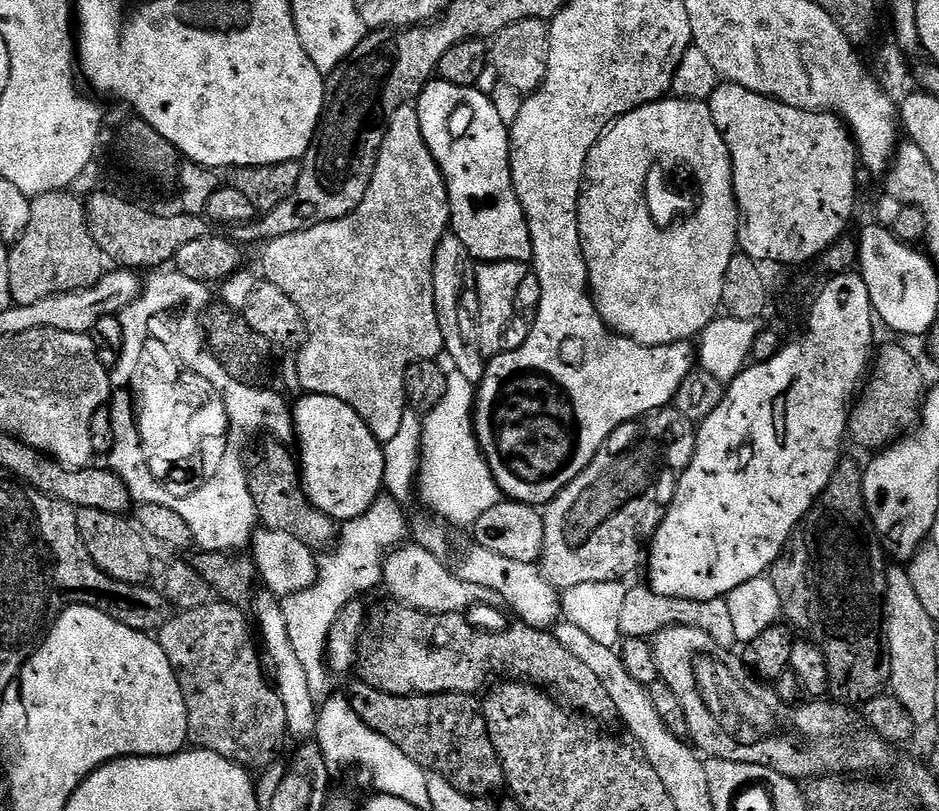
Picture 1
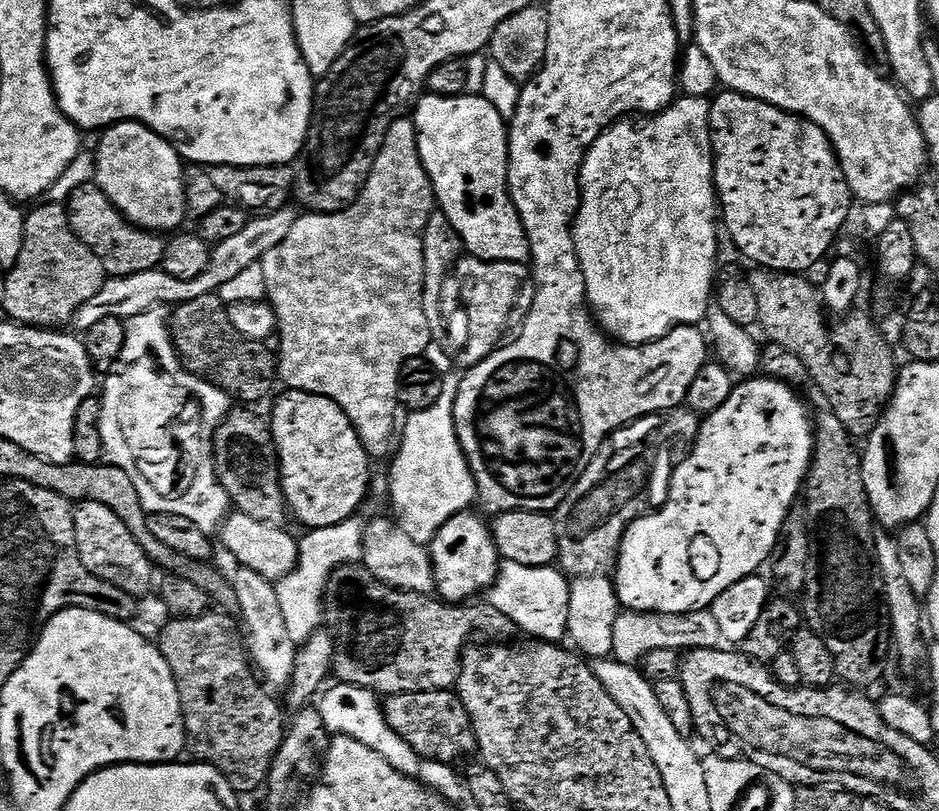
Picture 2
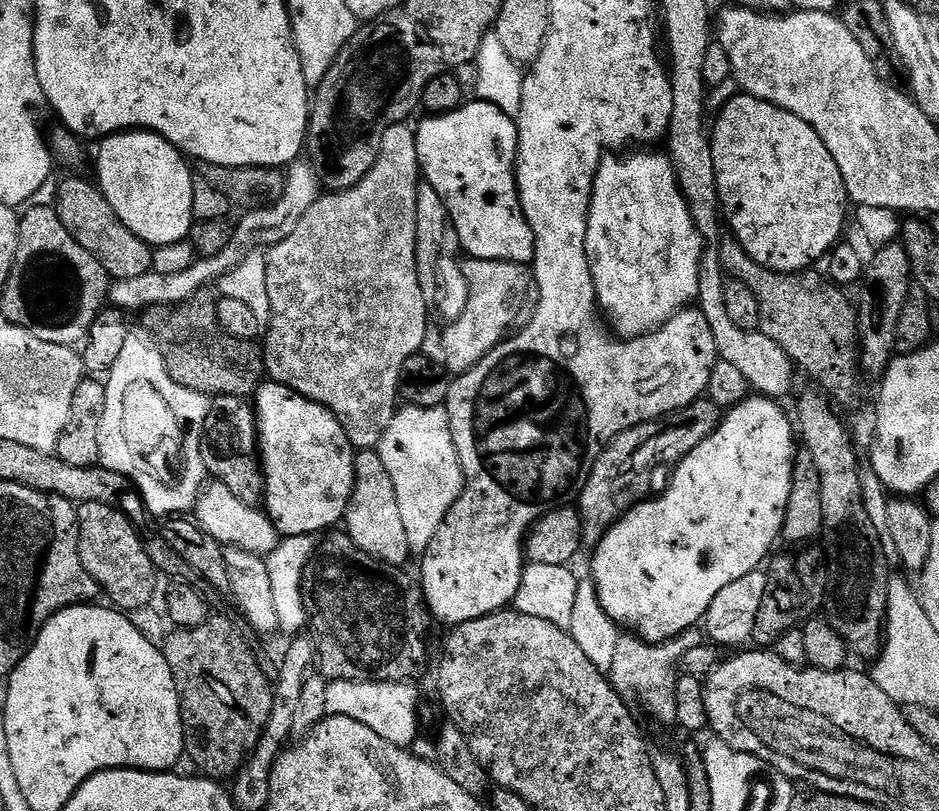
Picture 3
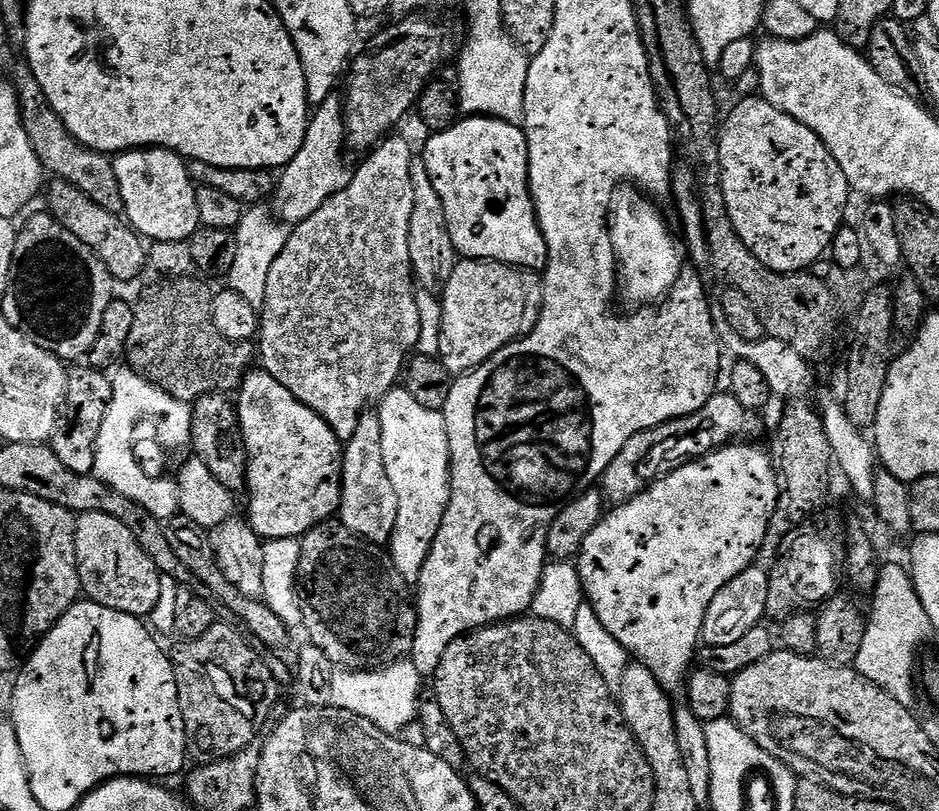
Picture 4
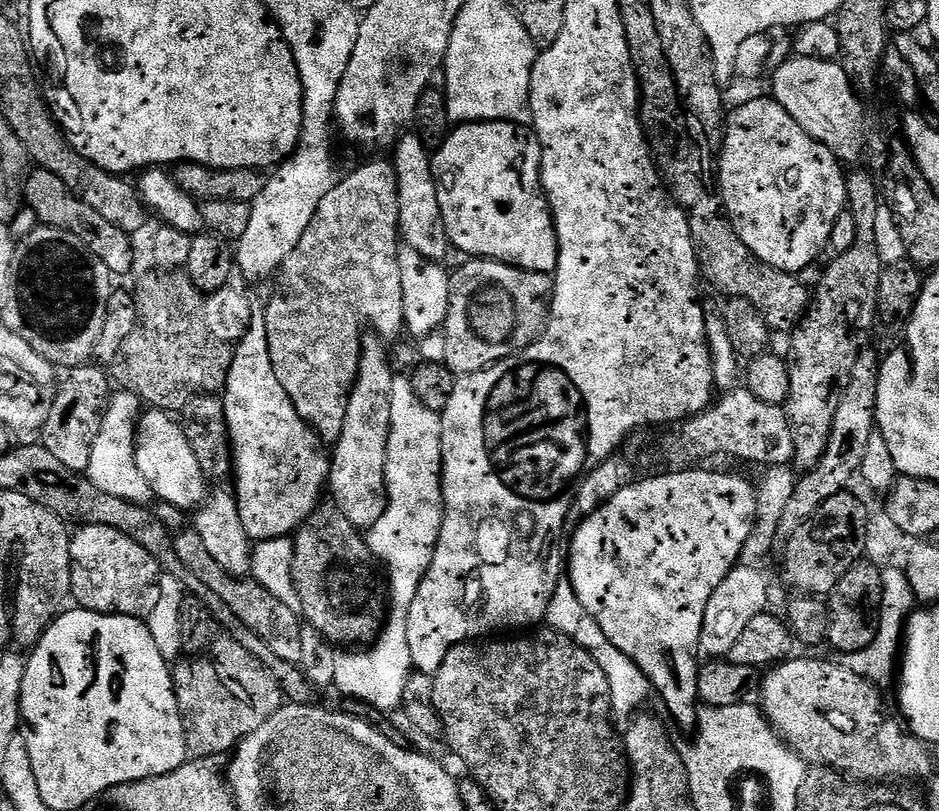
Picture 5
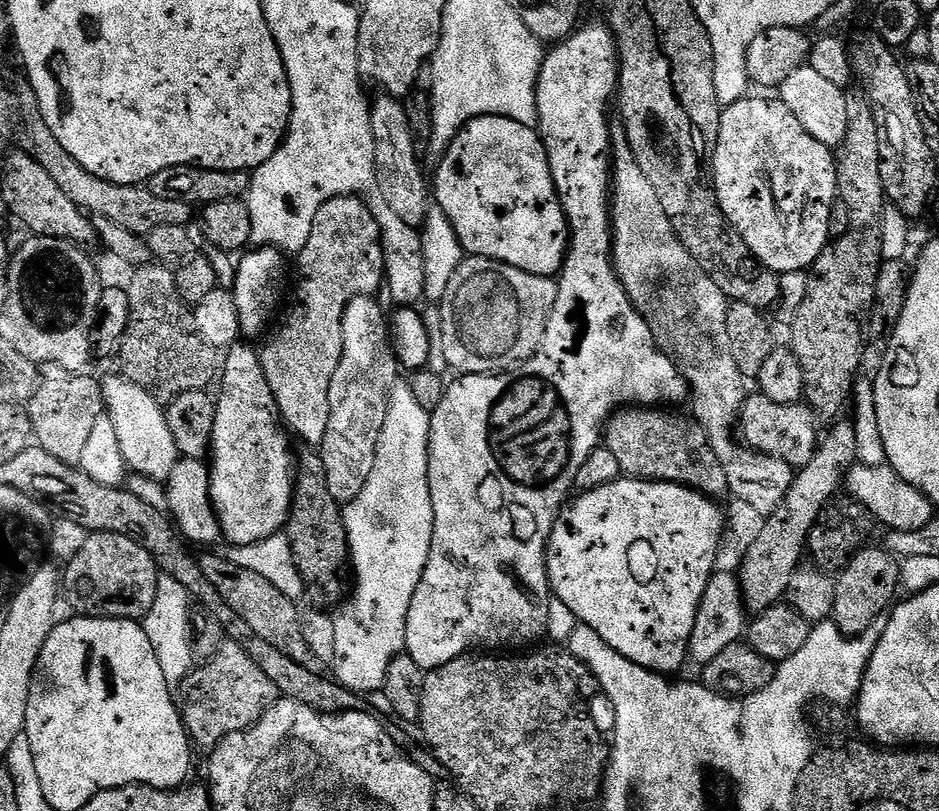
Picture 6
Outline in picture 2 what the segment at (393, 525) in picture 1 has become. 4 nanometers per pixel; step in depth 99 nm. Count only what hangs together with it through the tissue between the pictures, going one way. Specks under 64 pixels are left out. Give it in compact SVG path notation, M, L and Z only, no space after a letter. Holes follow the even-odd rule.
M353 518L338 522L338 526L313 528L305 531L304 537L299 537L300 557L294 570L290 570L286 578L275 581L278 603L282 605L282 618L286 618L286 634L290 634L298 646L306 643L310 634L322 626L324 591L332 573L338 568L355 565L363 557L365 527L365 521Z

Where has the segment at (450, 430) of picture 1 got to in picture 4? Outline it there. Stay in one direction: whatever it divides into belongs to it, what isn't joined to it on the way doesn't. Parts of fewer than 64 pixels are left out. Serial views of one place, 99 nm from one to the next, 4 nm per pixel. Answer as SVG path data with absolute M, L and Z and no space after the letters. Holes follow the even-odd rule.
M397 386L391 388L384 399L379 401L378 415L382 422L382 458L386 462L386 474L390 478L390 483L394 485L394 494L398 494L398 518L394 522L390 541L390 549L392 548L390 563L398 570L398 574L402 574L402 578L416 582L420 579L420 571L442 526L442 518L450 502L452 459L444 413L426 410L426 406L420 405L406 389Z

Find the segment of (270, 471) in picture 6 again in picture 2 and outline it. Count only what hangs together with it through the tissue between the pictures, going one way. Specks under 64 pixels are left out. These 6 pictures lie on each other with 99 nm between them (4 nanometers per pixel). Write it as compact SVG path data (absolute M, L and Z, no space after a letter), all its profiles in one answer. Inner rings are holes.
M291 390L281 391L281 396L275 397L276 405L272 408L272 416L270 415L270 423L272 425L272 437L276 443L276 453L280 459L280 481L282 482L282 490L284 491L284 501L288 503L289 513L293 517L297 516L305 525L305 529L325 528L326 526L338 526L338 522L346 522L353 519L357 515L356 512L360 508L360 503L364 500L364 495L368 492L368 483L372 480L373 461L370 459L368 451L362 446L362 442L358 438L356 428L350 422L350 418L346 418L346 414L342 410L342 406L338 406L330 398L319 396L318 394L310 394L309 392L293 392Z

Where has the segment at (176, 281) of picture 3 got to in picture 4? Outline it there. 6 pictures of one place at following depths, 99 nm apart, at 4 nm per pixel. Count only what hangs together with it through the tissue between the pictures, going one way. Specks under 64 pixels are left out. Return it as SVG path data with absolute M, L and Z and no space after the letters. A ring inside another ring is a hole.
M333 94L327 96L311 113L302 150L298 150L291 162L284 165L275 181L274 212L285 225L295 226L310 218L310 214L314 214L330 197L341 192L352 181L353 169L344 168L344 152L344 106L341 97Z

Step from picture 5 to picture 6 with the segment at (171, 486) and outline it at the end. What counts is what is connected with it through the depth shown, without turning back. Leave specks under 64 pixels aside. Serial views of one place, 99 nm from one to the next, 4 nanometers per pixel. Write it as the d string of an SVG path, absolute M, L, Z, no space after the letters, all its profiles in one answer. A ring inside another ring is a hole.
M123 374L103 377L104 407L107 419L114 424L118 442L121 444L127 467L139 476L167 481L169 474L176 468L176 461L181 459L174 434L170 434L168 417L165 409L147 392L143 383L129 380Z

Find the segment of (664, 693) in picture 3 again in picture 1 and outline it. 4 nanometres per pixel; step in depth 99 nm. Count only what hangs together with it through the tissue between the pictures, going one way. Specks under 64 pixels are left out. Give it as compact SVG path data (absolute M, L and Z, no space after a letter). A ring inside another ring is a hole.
M629 587L622 598L622 610L618 613L620 635L624 638L654 638L664 628L694 628L697 633L709 636L720 648L737 643L734 628L730 623L728 605L719 600L671 600L658 596L643 587Z

